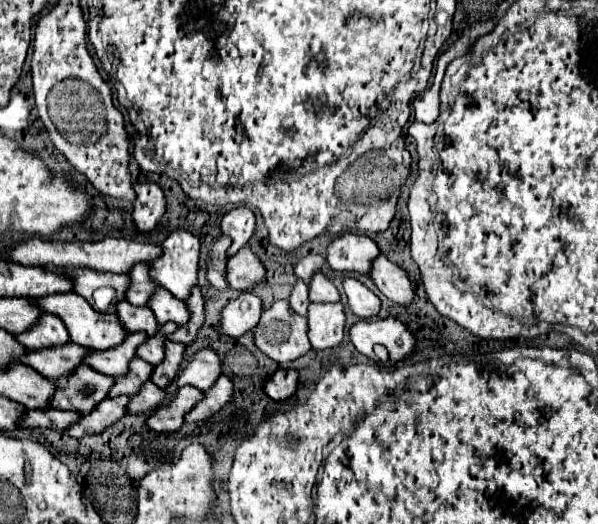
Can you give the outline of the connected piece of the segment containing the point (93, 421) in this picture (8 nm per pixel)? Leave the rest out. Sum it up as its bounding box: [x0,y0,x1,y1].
[67,396,129,438]

